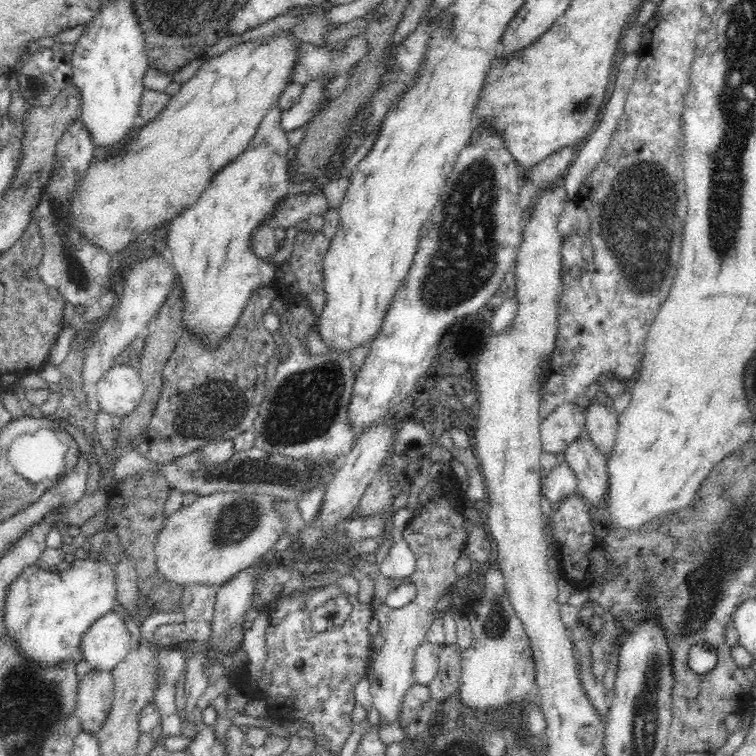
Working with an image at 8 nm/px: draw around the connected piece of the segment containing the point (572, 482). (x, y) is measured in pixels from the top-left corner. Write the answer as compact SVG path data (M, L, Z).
M560 462L547 472L544 482L541 483L541 494L555 507L563 499L570 497L577 491L578 478L569 469L568 463Z

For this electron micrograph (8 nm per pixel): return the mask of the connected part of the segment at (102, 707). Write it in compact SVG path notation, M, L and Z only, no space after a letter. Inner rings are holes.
M91 669L79 679L75 712L81 728L95 736L112 708L113 698L112 671Z

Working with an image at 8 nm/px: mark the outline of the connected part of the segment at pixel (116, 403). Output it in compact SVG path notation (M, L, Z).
M122 362L112 365L97 382L100 410L114 416L126 416L142 400L144 383L138 372Z

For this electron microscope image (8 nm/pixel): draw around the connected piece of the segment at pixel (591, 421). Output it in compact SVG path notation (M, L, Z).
M595 398L588 401L585 408L585 428L592 443L598 447L598 451L607 460L616 440L618 415L611 407L604 406Z

